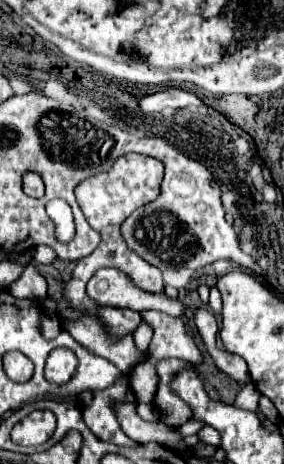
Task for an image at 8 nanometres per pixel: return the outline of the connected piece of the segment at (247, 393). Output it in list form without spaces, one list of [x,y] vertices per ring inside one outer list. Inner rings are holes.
[[[246,383],[242,387],[242,391],[238,393],[234,405],[240,407],[240,409],[246,409],[246,411],[256,411],[258,409],[258,399],[260,399],[260,393],[254,389],[252,383]]]

